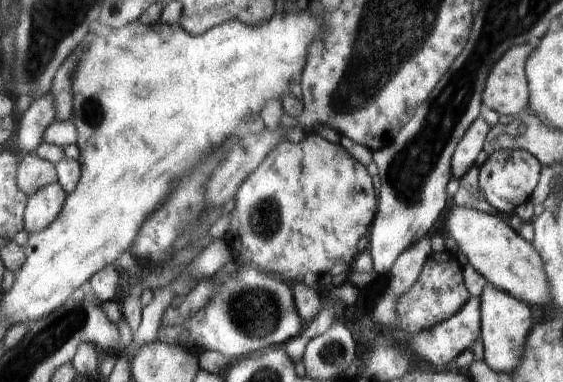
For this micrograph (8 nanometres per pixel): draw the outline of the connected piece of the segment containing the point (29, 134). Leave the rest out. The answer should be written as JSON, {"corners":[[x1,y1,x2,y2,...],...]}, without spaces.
{"corners":[[52,94,34,100,31,107,22,115,18,127,17,144,19,151,30,155,44,143,46,131,57,121,56,99]]}

